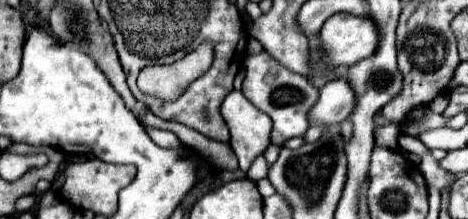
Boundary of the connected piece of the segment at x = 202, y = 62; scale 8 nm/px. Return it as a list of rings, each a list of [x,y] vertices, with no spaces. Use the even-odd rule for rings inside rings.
[[[204,42],[173,64],[145,66],[139,74],[137,86],[143,94],[149,94],[153,98],[165,102],[177,100],[193,80],[207,72],[212,60],[213,46]]]

